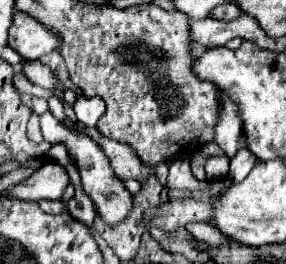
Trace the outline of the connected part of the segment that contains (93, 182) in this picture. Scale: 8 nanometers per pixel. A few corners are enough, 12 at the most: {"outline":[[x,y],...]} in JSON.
{"outline":[[50,113],[40,117],[44,141],[66,143],[82,189],[108,225],[132,211],[132,195],[112,175],[104,153],[84,133]]}

